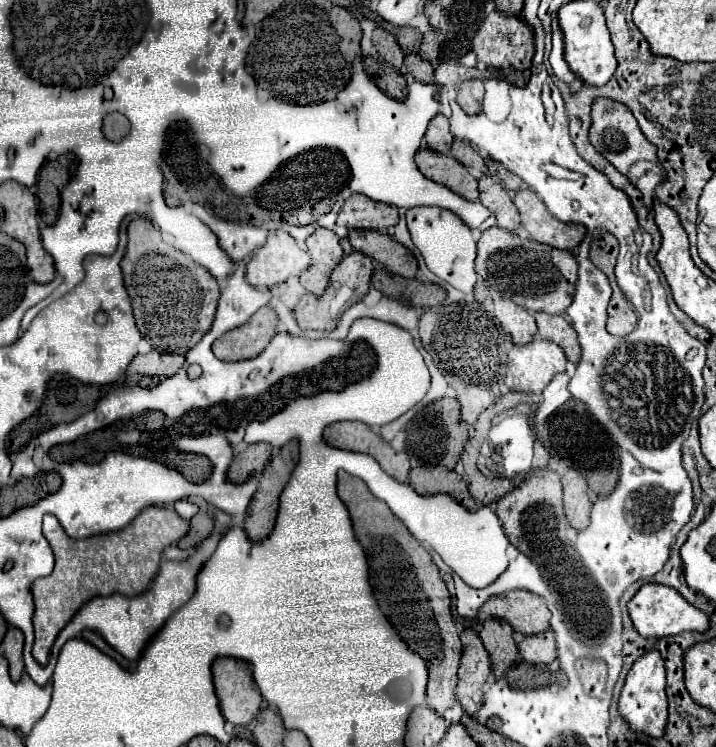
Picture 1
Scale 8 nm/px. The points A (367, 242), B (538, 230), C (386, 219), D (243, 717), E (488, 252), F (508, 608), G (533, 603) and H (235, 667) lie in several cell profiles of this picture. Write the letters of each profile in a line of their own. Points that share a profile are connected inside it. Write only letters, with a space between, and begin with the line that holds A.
A
B
C
D H
E
F G

